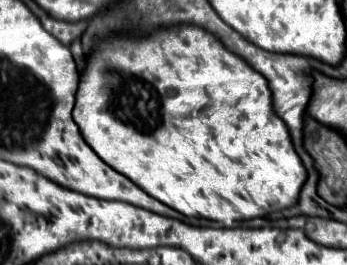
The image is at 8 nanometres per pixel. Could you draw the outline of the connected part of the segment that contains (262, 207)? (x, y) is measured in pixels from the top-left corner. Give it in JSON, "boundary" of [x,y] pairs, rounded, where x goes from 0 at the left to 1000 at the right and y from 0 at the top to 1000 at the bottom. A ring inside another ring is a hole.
{"boundary":[[[513,94],[507,109],[455,109],[432,140],[415,147],[357,147],[329,140],[317,155],[294,155],[277,170],[271,200],[248,223],[248,260],[231,283],[231,336],[219,358],[219,404],[213,404],[213,457],[231,479],[236,517],[248,540],[271,562],[277,585],[294,592],[323,638],[363,660],[375,683],[386,683],[403,713],[415,713],[444,751],[478,766],[484,781],[507,789],[513,804],[536,819],[588,819],[605,834],[622,834],[634,849],[669,849],[674,834],[697,826],[732,826],[732,819],[767,819],[790,796],[813,796],[830,781],[859,774],[865,713],[876,706],[888,675],[888,645],[859,592],[841,525],[830,509],[830,487],[818,457],[790,426],[784,411],[784,366],[778,336],[767,321],[767,298],[720,260],[686,208],[663,200],[611,140],[599,117],[559,102],[559,94]]]}

